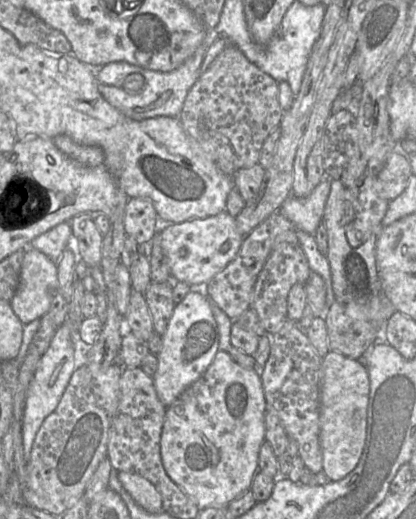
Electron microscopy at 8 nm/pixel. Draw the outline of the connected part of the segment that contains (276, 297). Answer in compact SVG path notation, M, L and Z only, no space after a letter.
M280 243L271 252L260 271L250 303L267 334L277 333L288 320L287 297L294 284L305 284L311 270L299 244Z

